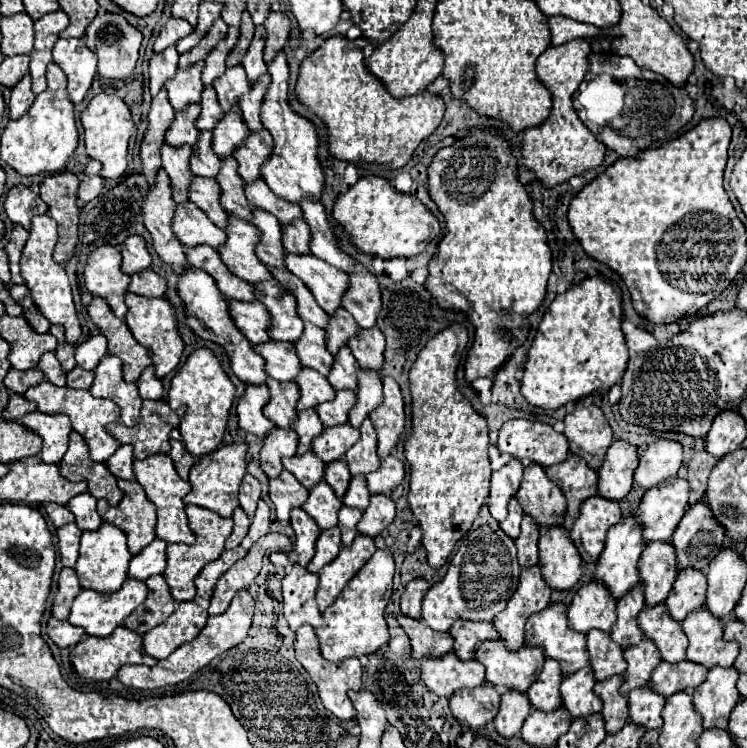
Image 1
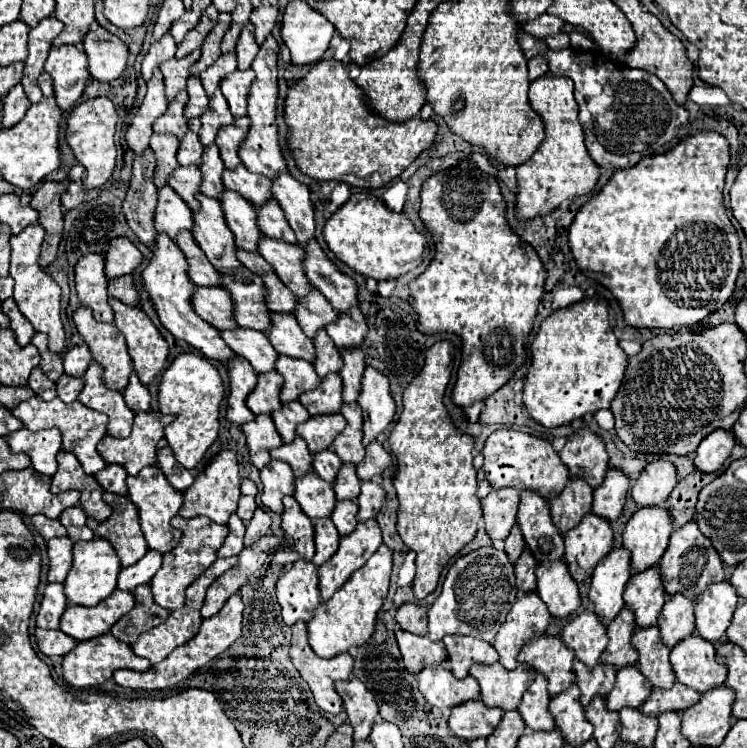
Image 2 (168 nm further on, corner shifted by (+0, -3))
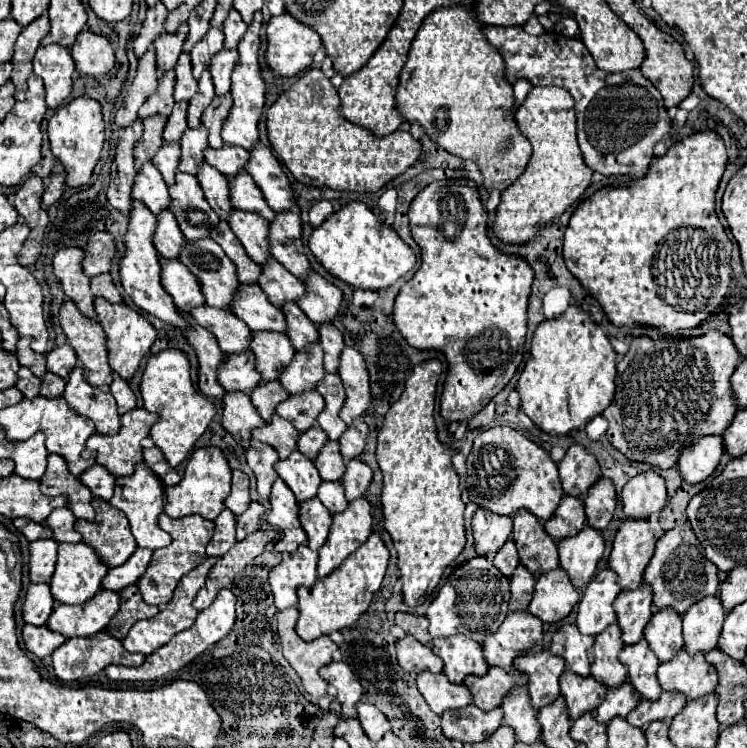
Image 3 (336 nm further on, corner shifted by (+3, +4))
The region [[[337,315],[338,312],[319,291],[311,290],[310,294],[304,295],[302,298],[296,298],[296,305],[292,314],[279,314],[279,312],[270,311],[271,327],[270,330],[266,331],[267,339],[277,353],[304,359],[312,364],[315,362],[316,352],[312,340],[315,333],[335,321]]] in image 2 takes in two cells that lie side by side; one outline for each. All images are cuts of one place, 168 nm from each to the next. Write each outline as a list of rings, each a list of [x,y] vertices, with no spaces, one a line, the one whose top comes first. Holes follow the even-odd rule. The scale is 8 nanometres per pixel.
[[[311,290],[310,294],[296,298],[292,314],[298,320],[303,333],[312,340],[317,330],[322,330],[337,319],[338,312],[319,291]]]
[[[270,311],[271,327],[266,331],[269,343],[281,355],[315,362],[315,347],[313,340],[307,338],[299,327],[293,314],[279,314]]]

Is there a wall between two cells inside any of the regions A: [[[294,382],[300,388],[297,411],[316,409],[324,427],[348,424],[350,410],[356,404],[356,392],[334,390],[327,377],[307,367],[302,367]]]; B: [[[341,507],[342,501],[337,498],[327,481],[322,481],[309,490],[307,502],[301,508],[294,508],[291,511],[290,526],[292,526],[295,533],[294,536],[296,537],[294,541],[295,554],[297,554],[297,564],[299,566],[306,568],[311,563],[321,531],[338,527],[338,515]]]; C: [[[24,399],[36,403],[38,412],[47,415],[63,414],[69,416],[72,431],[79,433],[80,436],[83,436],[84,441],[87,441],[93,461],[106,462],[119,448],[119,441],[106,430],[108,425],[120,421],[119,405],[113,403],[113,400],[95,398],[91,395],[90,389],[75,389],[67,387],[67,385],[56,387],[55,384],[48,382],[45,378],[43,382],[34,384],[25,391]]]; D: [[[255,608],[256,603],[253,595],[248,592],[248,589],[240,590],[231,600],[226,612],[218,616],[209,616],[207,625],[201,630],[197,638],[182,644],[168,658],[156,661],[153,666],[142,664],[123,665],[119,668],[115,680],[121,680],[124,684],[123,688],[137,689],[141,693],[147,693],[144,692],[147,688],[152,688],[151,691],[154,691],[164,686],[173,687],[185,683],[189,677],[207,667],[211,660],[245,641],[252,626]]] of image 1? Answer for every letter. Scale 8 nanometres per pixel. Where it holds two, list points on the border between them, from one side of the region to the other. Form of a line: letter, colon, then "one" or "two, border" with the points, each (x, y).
A: two, border (336, 391), (332, 399), (319, 403), (316, 409)
B: two, border (301, 507), (314, 519), (314, 522), (322, 530)
C: one
D: one

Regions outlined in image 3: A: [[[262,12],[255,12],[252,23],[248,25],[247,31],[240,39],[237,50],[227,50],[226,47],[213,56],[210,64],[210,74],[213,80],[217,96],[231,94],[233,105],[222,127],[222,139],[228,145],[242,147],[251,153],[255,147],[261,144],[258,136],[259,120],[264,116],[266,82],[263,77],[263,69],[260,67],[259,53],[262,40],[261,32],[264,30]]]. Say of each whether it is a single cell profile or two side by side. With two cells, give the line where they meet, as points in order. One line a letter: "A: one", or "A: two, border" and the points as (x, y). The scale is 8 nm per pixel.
A: two, border (237, 50), (238, 61), (230, 76), (230, 93)

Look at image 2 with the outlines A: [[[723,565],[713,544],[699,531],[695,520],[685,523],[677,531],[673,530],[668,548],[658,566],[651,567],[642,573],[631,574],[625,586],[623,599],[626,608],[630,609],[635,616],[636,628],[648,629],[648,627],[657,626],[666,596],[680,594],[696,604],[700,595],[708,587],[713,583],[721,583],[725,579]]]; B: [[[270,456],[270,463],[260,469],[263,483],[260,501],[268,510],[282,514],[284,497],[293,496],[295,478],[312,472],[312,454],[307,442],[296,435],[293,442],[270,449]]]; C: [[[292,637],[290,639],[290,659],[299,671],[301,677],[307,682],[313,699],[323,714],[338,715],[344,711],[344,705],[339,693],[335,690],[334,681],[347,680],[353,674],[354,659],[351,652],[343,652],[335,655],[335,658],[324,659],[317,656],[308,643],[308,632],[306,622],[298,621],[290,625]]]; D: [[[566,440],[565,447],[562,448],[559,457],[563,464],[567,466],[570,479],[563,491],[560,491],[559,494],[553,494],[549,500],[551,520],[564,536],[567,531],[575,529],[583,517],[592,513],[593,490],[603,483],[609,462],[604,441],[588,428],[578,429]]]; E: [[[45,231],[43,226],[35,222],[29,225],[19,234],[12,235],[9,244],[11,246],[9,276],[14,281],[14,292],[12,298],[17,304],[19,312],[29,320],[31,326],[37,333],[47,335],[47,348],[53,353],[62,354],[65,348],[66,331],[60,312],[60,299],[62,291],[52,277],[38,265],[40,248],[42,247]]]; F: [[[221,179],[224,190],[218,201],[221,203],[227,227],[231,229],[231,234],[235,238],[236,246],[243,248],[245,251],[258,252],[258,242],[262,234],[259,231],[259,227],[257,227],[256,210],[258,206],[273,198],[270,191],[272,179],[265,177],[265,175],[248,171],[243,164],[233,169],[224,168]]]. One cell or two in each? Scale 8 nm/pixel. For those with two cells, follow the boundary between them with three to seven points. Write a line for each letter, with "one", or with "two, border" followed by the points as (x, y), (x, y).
A: two, border (658, 566), (658, 574), (666, 595)
B: two, border (271, 458), (277, 458), (285, 462), (295, 477)
C: one
D: two, border (570, 478), (582, 478), (593, 489)
E: one
F: two, border (224, 188), (236, 190), (256, 207)

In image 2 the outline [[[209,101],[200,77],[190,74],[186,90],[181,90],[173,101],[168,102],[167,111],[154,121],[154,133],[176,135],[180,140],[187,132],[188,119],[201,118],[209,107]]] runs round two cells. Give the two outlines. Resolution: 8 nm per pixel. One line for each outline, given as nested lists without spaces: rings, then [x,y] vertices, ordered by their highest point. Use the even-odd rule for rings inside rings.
[[[190,74],[186,81],[186,90],[188,94],[188,101],[183,108],[183,115],[185,118],[201,118],[204,111],[209,107],[210,97],[204,91],[201,79],[198,75]]]
[[[181,90],[173,101],[168,102],[167,111],[154,121],[152,126],[154,133],[176,135],[180,140],[187,132],[188,120],[183,115],[187,101],[187,90]]]

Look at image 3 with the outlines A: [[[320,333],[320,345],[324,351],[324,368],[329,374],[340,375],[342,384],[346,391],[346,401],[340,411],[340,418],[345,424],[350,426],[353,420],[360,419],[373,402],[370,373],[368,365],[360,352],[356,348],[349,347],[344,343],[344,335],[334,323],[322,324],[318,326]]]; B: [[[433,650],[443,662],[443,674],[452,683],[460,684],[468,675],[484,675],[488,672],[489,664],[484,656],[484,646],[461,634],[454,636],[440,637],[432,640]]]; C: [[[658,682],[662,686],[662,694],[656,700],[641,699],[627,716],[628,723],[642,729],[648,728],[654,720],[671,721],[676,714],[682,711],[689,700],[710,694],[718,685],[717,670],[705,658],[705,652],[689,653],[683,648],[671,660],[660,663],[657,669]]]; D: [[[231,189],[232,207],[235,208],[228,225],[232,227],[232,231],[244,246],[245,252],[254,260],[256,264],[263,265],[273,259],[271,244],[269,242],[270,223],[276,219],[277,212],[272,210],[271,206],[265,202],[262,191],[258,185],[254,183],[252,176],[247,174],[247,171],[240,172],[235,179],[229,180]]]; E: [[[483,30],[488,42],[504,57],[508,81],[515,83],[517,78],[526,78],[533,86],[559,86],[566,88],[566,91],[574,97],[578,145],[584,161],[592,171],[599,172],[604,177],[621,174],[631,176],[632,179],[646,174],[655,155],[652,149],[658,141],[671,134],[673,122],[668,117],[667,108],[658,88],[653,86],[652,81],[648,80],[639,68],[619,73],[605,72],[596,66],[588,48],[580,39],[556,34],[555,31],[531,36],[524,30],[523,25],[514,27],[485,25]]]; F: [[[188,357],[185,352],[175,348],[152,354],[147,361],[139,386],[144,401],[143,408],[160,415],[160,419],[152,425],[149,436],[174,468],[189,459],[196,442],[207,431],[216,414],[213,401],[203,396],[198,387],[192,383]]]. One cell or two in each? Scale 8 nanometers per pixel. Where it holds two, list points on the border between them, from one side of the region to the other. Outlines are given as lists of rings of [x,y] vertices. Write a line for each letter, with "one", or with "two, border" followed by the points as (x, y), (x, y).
A: two, border (345, 345), (340, 354), (339, 374)
B: one
C: two, border (663, 691), (680, 691), (688, 700)
D: two, border (235, 209), (261, 215), (271, 222)
E: one
F: one

